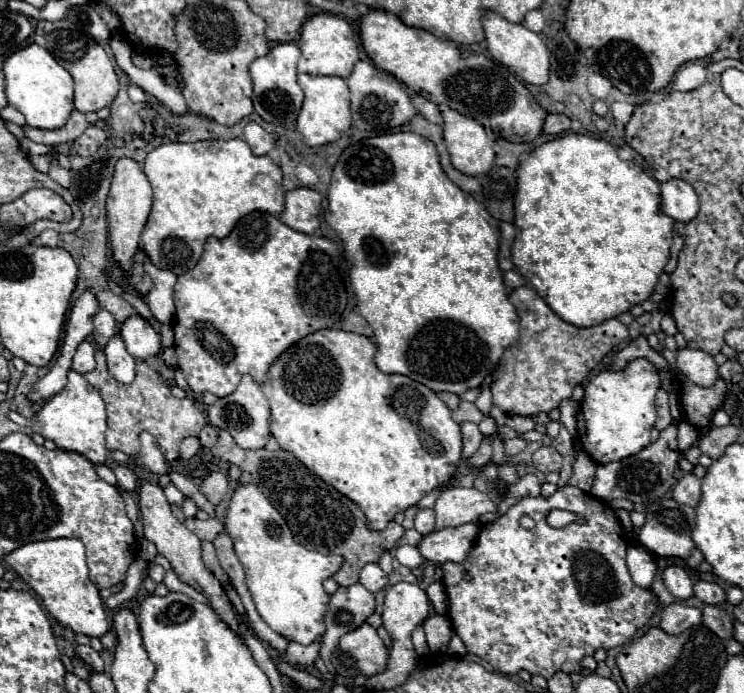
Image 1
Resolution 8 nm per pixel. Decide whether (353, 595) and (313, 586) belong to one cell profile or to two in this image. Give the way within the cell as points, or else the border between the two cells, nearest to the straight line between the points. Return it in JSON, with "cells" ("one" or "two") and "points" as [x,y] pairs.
{"cells":"two","points":[[320,640],[320,638],[324,635],[325,632],[324,618],[326,612],[328,611],[330,596]]}

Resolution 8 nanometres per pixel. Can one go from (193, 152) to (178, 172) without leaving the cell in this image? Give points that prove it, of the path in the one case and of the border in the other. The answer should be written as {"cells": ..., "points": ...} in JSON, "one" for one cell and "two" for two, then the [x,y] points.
{"cells":"one","points":[[185,162]]}

